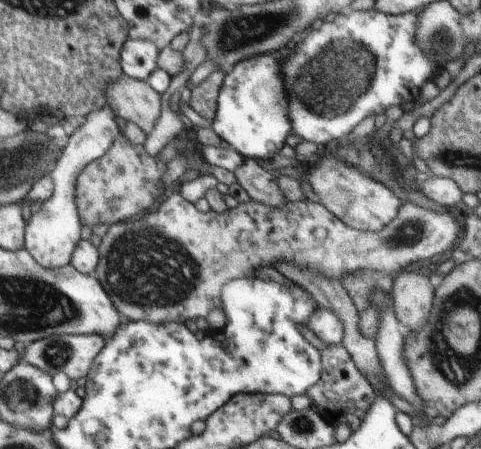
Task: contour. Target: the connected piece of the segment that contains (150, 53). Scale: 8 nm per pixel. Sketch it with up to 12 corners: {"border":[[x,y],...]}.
{"border":[[128,39],[123,74],[141,81],[157,69],[158,47]]}

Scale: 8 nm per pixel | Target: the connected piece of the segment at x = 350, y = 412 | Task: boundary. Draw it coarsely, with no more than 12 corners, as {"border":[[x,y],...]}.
{"border":[[342,343],[320,351],[304,395],[332,427],[354,432],[377,399]]}

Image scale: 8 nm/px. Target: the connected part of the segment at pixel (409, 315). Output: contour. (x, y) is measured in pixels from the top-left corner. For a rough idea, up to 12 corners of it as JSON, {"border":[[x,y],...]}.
{"border":[[405,270],[393,277],[397,319],[418,330],[430,314],[434,280]]}

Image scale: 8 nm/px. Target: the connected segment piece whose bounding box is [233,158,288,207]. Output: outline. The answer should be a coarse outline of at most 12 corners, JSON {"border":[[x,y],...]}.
{"border":[[245,159],[233,172],[249,198],[273,207],[285,201],[270,171]]}

